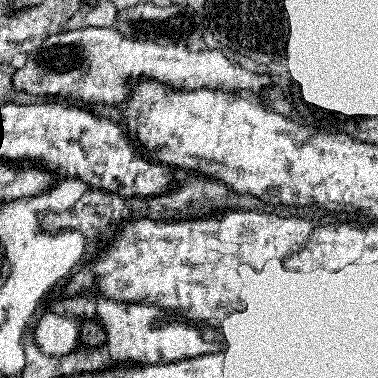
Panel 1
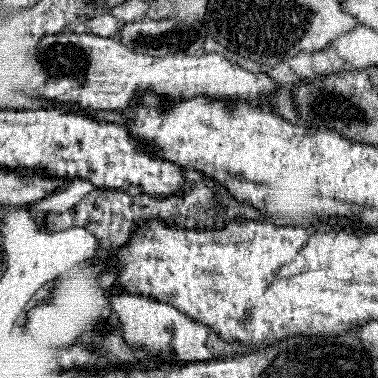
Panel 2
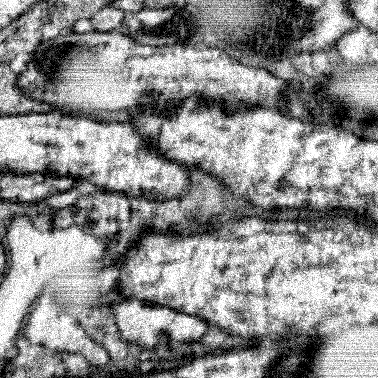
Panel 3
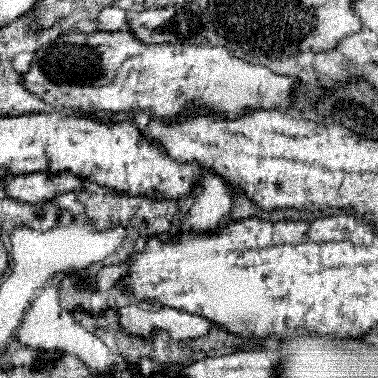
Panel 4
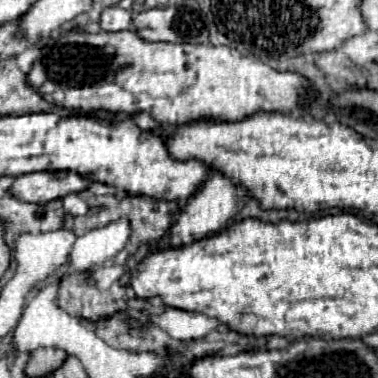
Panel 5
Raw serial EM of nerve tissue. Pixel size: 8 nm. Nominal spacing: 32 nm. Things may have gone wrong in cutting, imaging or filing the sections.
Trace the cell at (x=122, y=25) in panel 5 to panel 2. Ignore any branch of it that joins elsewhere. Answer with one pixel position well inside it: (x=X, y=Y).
(x=105, y=26)

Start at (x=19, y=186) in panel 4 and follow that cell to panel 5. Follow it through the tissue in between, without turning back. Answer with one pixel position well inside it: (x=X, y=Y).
(x=43, y=187)

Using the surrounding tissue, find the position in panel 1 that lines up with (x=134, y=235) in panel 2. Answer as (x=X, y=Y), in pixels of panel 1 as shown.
(x=120, y=238)

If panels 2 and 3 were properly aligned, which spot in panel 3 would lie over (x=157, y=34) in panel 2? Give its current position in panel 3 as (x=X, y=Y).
(x=156, y=23)

